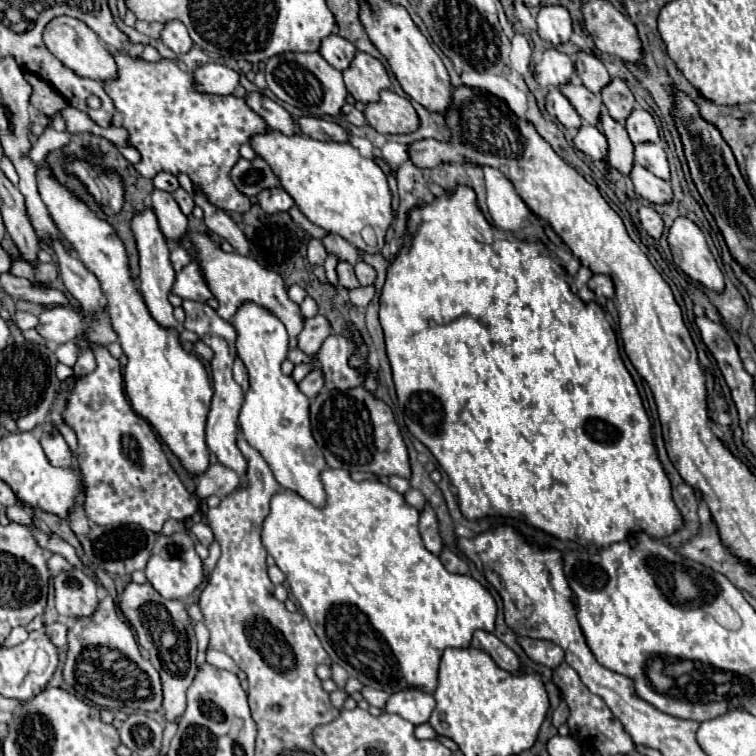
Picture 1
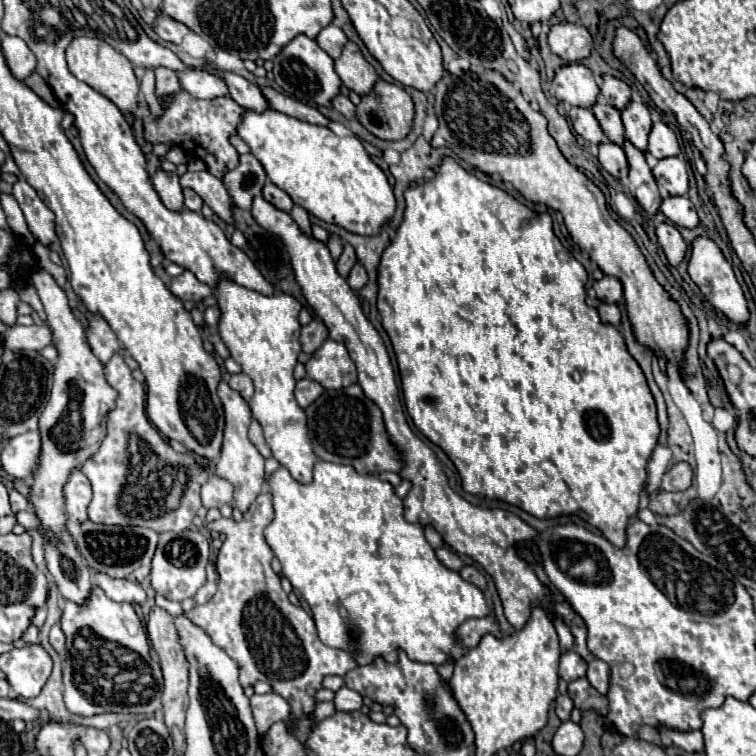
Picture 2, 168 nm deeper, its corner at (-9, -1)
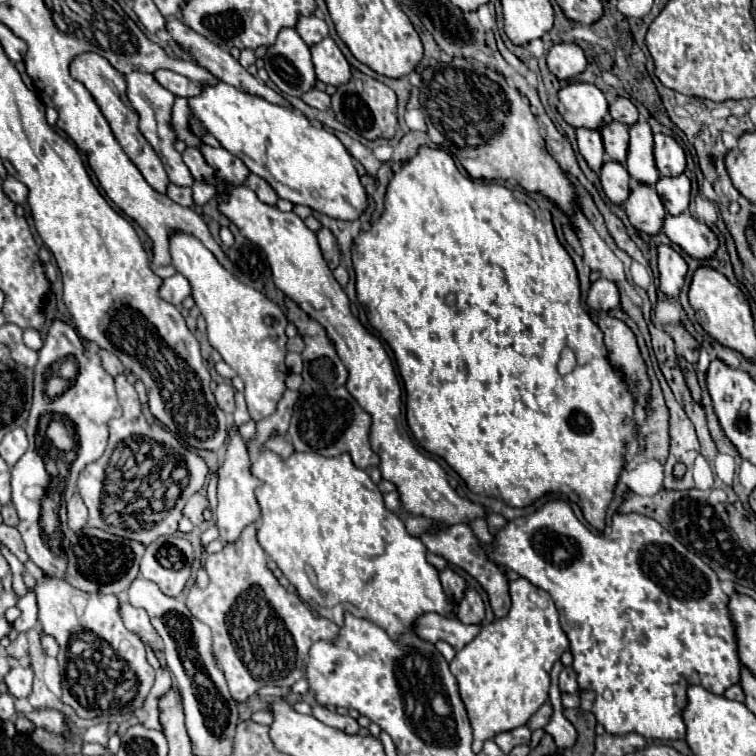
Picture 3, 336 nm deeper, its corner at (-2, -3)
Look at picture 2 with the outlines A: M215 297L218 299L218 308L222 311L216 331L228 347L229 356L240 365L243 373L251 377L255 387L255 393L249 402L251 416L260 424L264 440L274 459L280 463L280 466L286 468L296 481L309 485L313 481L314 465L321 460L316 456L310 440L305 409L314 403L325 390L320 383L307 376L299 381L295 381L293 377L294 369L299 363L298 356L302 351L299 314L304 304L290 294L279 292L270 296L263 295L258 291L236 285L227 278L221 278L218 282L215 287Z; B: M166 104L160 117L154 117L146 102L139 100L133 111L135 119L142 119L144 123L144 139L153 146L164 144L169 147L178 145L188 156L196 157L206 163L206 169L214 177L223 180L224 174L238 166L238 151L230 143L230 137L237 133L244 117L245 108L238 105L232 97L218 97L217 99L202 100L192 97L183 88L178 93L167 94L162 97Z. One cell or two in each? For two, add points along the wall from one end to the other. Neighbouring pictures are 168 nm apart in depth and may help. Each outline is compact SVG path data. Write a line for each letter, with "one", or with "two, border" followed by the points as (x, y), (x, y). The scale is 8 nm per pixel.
A: two, border (297, 381), (294, 388), (295, 400), (304, 410)
B: one

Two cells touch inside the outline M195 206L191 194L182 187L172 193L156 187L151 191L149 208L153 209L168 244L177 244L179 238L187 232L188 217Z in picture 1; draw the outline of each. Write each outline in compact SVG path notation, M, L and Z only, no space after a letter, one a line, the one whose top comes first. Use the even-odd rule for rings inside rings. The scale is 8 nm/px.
M154 187L150 194L150 209L153 209L155 217L163 237L168 244L177 244L179 238L187 232L188 216L185 216L175 203L175 197L170 192L164 192Z
M179 187L175 192L172 192L172 196L175 197L175 203L179 204L179 208L181 208L181 212L183 212L185 216L189 217L192 215L191 212L193 212L193 208L195 208L196 204L187 190Z

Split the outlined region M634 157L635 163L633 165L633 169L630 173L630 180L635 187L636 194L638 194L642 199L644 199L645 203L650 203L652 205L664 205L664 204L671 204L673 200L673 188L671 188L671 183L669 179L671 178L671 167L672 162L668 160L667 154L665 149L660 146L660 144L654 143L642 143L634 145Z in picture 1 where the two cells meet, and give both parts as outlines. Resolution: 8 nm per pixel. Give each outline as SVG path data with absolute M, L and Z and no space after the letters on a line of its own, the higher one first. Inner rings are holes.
M642 143L634 145L635 163L647 168L658 178L669 181L672 162L668 160L665 149L660 144Z
M634 163L630 173L630 180L638 194L645 203L652 205L671 204L673 200L673 188L671 183L658 178L647 168Z

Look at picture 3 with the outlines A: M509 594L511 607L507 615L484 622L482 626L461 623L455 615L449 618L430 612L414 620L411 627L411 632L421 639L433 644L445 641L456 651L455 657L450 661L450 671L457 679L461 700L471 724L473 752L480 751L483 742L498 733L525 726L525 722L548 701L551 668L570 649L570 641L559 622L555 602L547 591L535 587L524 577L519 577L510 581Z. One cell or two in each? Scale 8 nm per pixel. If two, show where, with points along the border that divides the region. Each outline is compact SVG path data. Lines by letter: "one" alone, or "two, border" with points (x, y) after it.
A: two, border (481, 626), (476, 635), (456, 652)

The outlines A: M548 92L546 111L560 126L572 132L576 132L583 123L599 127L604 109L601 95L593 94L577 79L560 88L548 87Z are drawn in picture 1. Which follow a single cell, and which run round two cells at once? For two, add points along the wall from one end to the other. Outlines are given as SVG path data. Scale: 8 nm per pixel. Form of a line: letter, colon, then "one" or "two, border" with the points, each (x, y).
A: two, border (560, 88), (560, 91), (584, 122)

